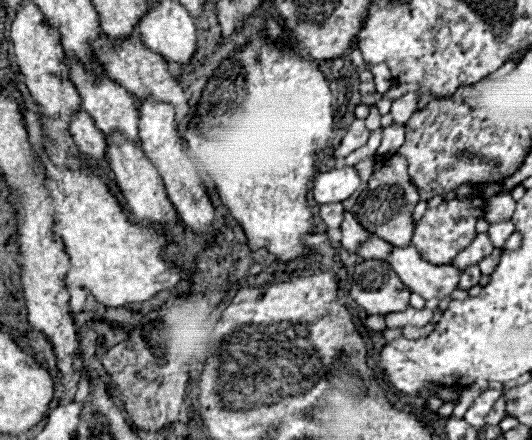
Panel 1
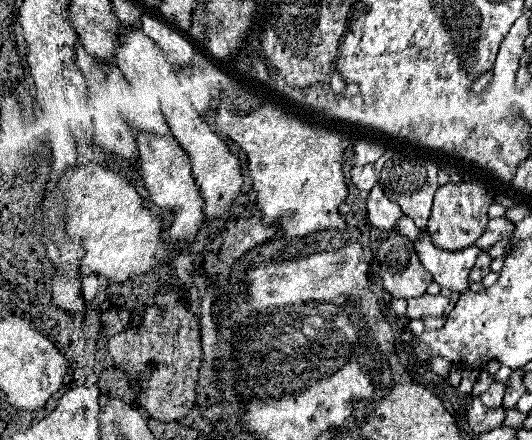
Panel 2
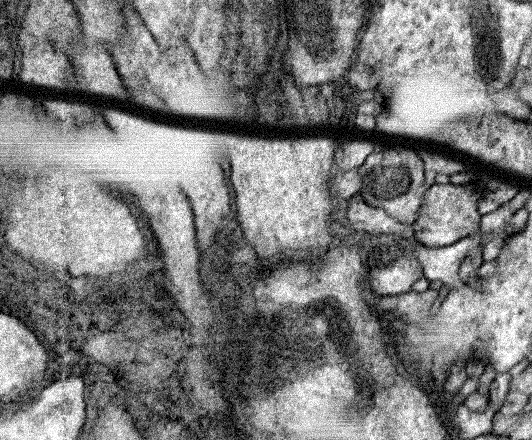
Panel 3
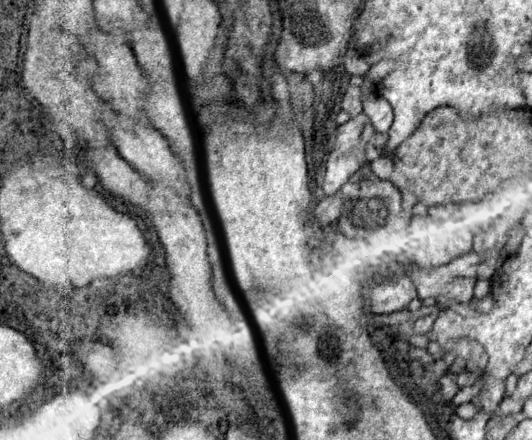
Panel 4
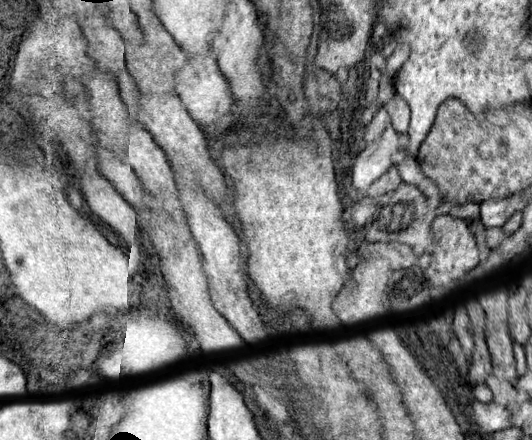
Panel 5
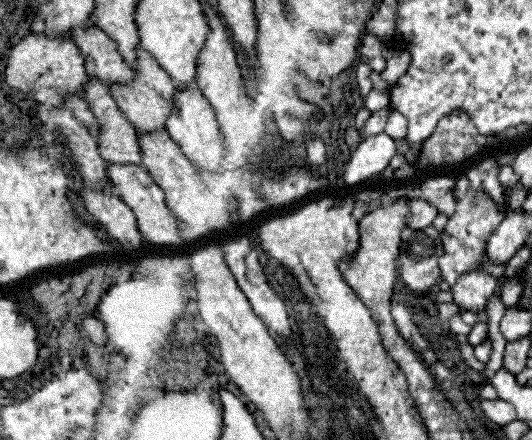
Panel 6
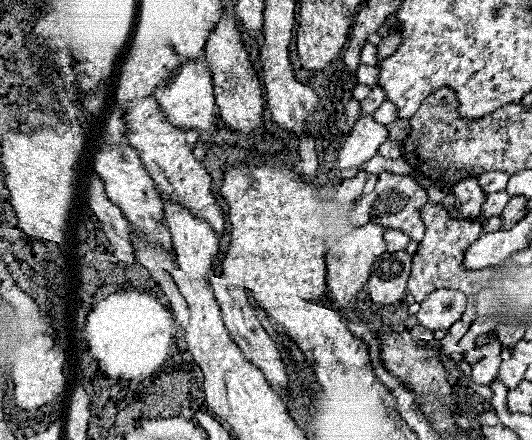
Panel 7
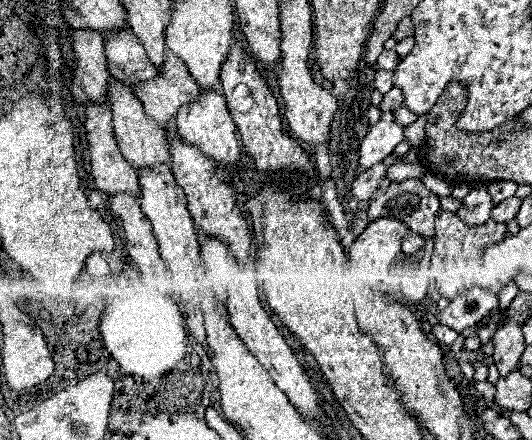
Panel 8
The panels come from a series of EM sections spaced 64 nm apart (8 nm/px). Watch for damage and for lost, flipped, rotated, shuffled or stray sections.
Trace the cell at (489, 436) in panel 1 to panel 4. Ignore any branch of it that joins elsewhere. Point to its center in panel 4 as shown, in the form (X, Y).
(496, 428)

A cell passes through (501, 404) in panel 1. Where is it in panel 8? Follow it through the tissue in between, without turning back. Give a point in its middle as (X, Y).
(509, 344)

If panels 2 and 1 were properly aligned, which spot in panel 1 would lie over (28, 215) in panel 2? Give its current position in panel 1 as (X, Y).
(6, 217)

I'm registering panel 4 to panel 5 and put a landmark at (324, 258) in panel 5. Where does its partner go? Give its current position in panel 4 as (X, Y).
(296, 251)

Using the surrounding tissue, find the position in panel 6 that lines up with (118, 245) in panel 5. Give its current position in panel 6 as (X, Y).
(106, 242)

